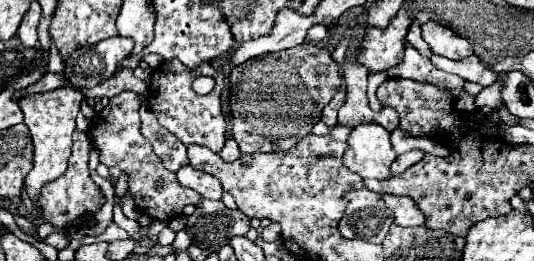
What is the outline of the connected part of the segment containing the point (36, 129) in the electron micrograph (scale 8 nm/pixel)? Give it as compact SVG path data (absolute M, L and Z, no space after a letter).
M62 87L46 93L26 95L18 101L24 113L24 123L28 125L34 141L34 167L26 177L26 191L36 207L38 207L38 195L42 185L52 179L58 179L66 171L68 157L72 151L72 133L76 129L74 119L80 111L80 101L82 101L82 93L74 87Z

